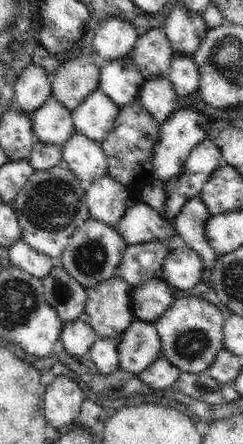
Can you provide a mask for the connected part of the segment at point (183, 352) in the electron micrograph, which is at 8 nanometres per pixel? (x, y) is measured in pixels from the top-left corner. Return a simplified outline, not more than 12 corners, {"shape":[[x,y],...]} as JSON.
{"shape":[[195,295],[155,323],[162,355],[182,373],[208,370],[223,313]]}

